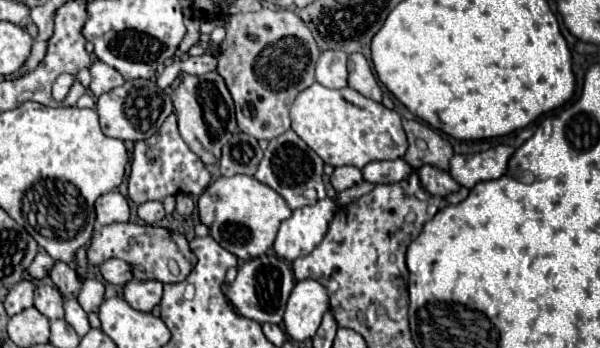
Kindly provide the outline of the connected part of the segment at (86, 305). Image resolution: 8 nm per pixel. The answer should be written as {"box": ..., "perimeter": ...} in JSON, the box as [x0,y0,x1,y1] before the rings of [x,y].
{"box":[78,280,104,312],"perimeter":[[[84,280],[80,294],[78,294],[78,304],[84,308],[84,312],[98,312],[100,304],[104,302],[104,286],[98,280]]]}

